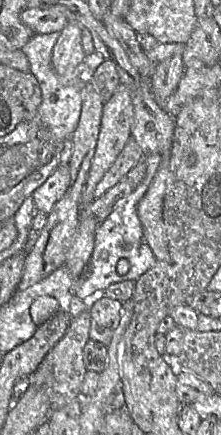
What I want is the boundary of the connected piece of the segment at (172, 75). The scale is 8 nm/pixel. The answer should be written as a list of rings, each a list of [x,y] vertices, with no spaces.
[[[181,55],[173,56],[155,64],[150,78],[151,90],[162,109],[167,100],[176,92],[183,77],[185,65]]]

